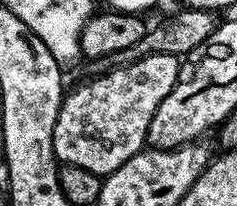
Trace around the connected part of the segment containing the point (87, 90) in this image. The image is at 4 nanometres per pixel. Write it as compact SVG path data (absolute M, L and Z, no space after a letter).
M153 54L146 56L131 65L113 68L103 75L88 79L88 84L66 93L63 105L57 114L57 126L53 126L53 150L55 159L60 165L72 164L81 166L81 170L89 170L100 178L110 175L122 163L128 162L135 154L142 151L147 144L147 131L153 114L157 114L157 106L165 102L165 94L173 90L179 81L181 60L178 56L169 54Z

